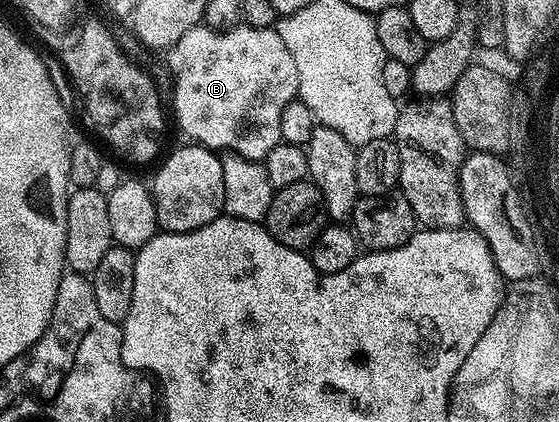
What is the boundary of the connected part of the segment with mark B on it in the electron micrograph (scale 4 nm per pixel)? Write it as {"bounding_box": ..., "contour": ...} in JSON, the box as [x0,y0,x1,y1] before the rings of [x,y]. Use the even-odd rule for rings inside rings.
{"bounding_box":[166,26,299,162],"contour":[[[200,26],[185,30],[166,56],[167,64],[175,75],[175,116],[188,141],[212,150],[227,148],[223,150],[260,162],[267,157],[269,150],[273,150],[273,146],[281,143],[281,110],[298,97],[299,79],[293,54],[289,54],[285,42],[281,42],[278,30],[240,26],[227,32],[215,32]]]}

